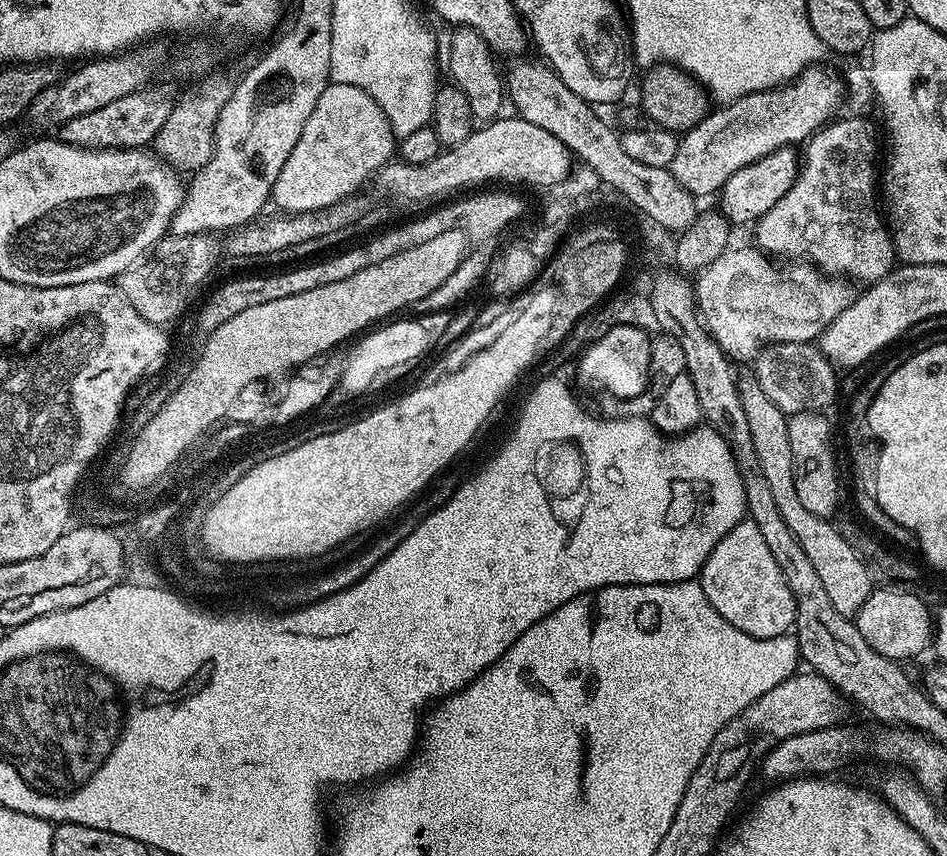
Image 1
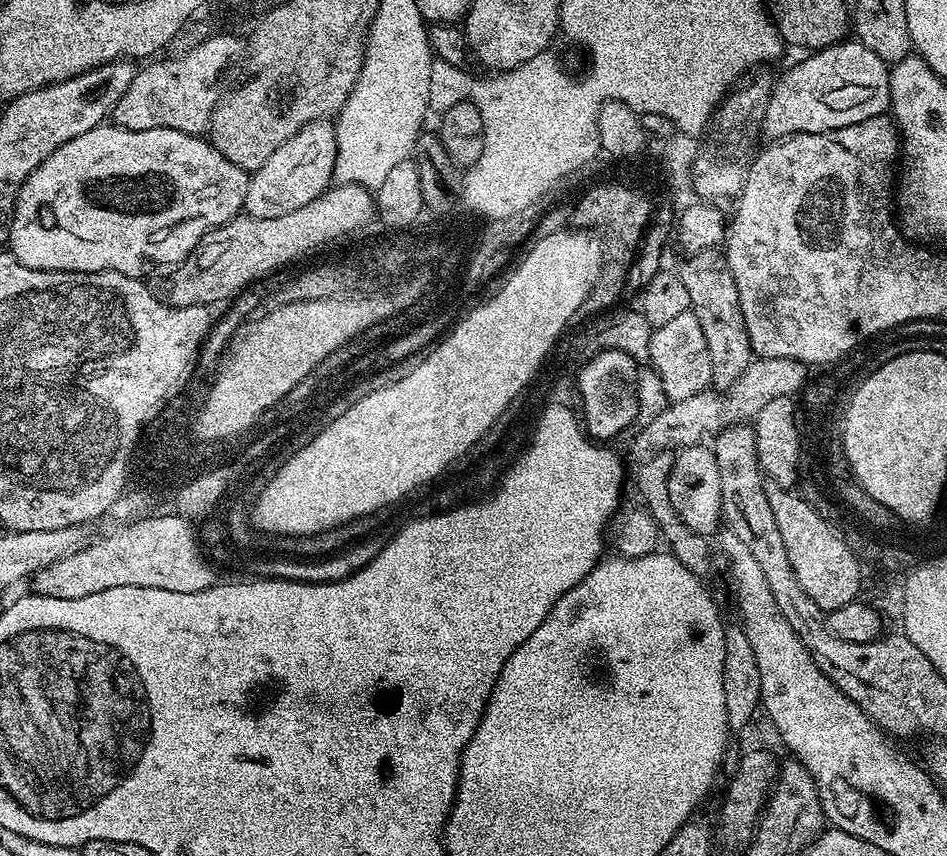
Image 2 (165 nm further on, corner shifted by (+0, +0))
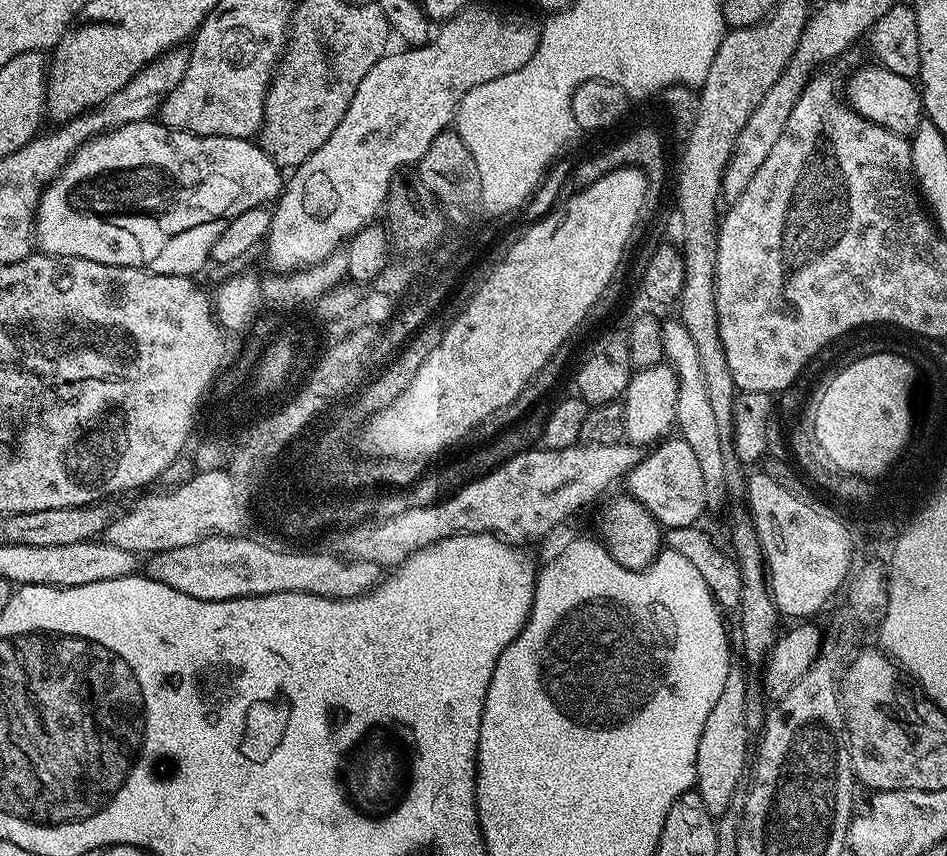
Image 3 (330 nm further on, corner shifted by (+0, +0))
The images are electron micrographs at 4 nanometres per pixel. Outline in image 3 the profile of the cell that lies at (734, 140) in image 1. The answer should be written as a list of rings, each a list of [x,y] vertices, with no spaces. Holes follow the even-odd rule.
[[[875,62],[869,64],[869,68],[858,69],[843,85],[842,92],[848,105],[862,118],[894,134],[911,138],[926,116],[919,87],[913,81],[902,78],[902,74],[893,74]]]

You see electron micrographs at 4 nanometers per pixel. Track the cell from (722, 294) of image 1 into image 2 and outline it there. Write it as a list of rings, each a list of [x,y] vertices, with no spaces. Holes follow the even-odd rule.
[[[691,310],[678,314],[666,326],[655,329],[650,338],[650,354],[648,355],[651,367],[655,368],[658,378],[662,378],[662,390],[666,390],[666,398],[669,402],[682,398],[694,398],[694,394],[705,391],[712,383],[712,363],[706,346],[706,338],[700,329],[698,318]]]

